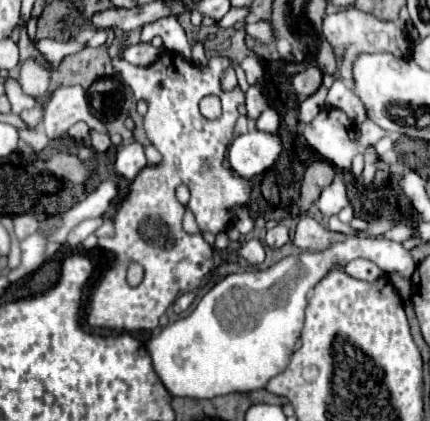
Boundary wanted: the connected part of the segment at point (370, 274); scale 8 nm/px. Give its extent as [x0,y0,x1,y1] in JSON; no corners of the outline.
[346,258,384,280]

